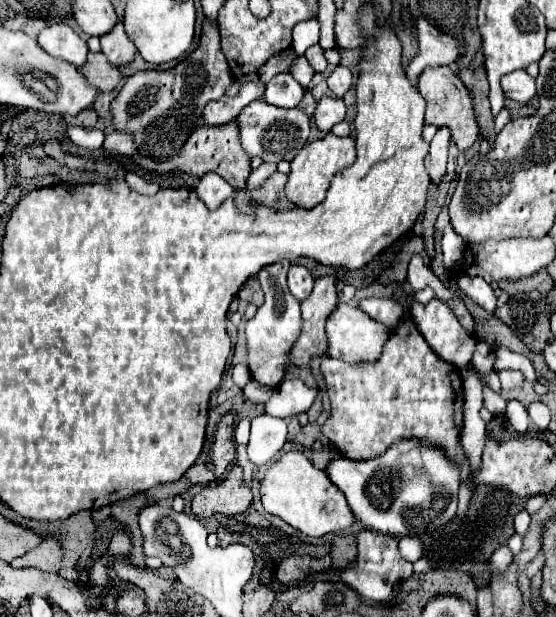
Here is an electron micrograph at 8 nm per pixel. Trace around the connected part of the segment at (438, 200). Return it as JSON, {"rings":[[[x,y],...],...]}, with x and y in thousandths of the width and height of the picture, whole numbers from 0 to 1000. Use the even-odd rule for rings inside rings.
{"rings":[[[795,295],[791,301],[784,298],[773,298],[770,301],[770,321],[766,321],[766,334],[763,334],[763,344],[759,344],[759,366],[763,366],[763,392],[766,392],[766,408],[770,415],[777,418],[781,415],[781,360],[784,360],[784,350],[791,347],[795,334],[799,334],[799,324],[802,324],[802,298]]]}

